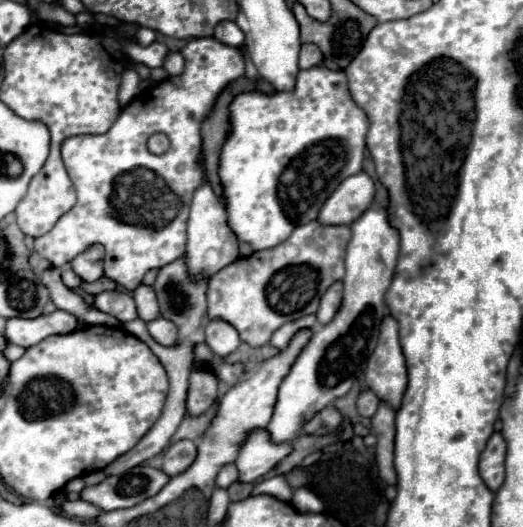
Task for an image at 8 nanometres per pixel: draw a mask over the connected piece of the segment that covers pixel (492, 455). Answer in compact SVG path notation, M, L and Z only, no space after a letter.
M493 433L479 459L479 475L491 491L497 491L505 479L503 461L505 461L505 441L501 433Z

